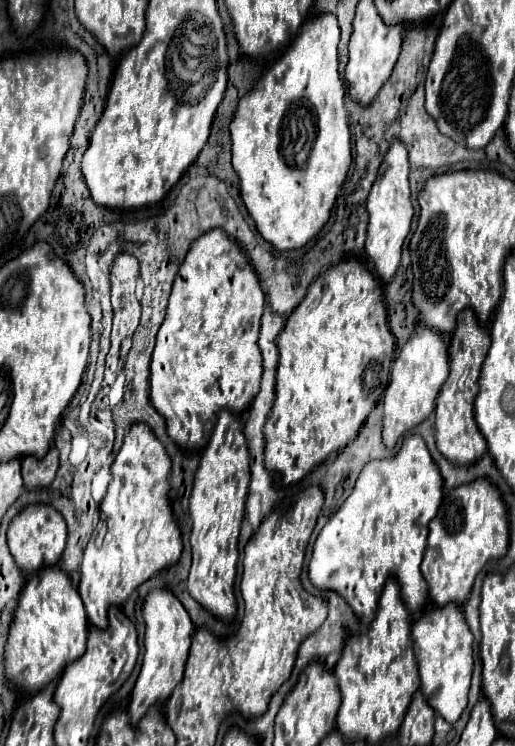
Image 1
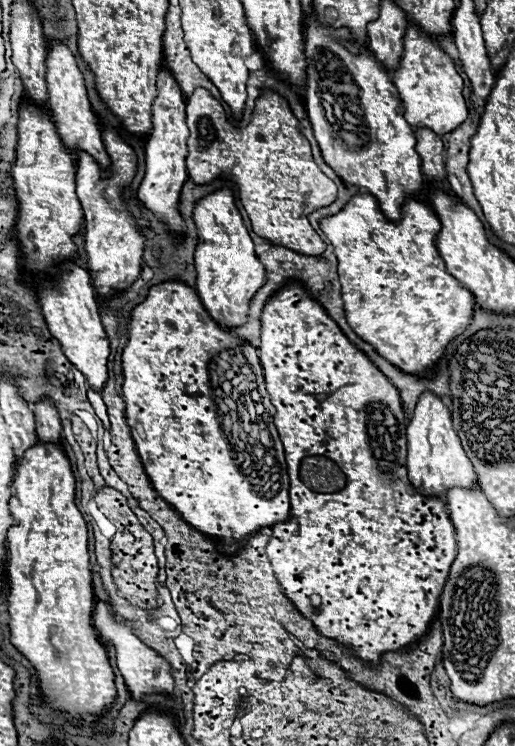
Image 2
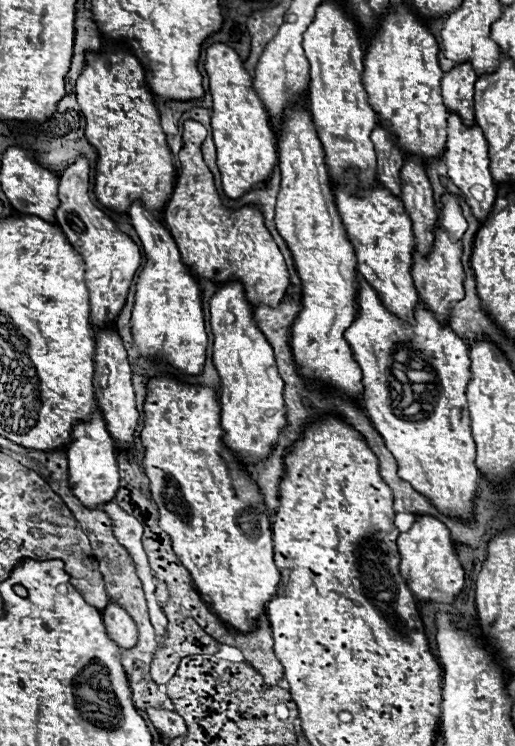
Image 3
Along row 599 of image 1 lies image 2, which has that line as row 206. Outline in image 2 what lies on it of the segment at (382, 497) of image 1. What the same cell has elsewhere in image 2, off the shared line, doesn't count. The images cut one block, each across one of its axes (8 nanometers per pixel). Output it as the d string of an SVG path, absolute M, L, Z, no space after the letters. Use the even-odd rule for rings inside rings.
M356 194L334 216L320 220L320 230L334 246L338 258L338 276L342 284L344 312L350 328L390 364L398 366L406 374L424 376L434 366L446 344L464 332L474 314L474 296L454 276L446 272L444 260L436 250L436 236L440 232L440 220L422 202L408 198L402 206L402 218L390 222L378 208L378 200L372 194Z

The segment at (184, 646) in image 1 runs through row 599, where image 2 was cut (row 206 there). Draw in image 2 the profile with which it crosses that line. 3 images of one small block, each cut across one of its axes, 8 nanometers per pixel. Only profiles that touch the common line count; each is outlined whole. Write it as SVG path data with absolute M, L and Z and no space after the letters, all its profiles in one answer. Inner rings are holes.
M162 68L158 74L158 96L152 104L152 132L146 142L146 176L138 188L138 198L144 202L148 210L152 210L162 222L168 224L170 232L184 234L186 226L178 212L178 198L180 190L188 178L186 172L186 140L188 140L188 126L186 126L186 100L182 90L178 90L178 82L170 70Z

